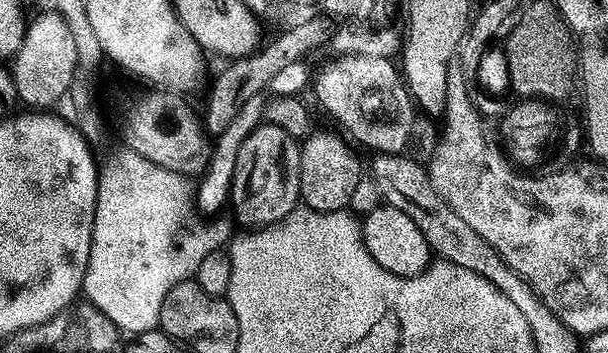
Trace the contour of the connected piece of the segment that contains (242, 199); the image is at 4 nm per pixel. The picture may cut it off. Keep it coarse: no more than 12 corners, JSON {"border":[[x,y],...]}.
{"border":[[262,123],[235,162],[231,209],[245,231],[301,201],[301,145]]}

